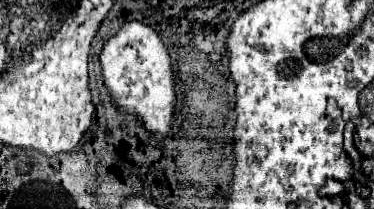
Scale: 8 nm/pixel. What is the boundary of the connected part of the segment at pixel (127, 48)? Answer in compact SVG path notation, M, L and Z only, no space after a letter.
M138 20L124 22L122 28L104 44L100 52L100 62L104 84L112 90L116 104L128 112L138 114L146 128L156 134L156 138L166 136L172 126L172 110L176 98L170 56L160 36L150 26Z

